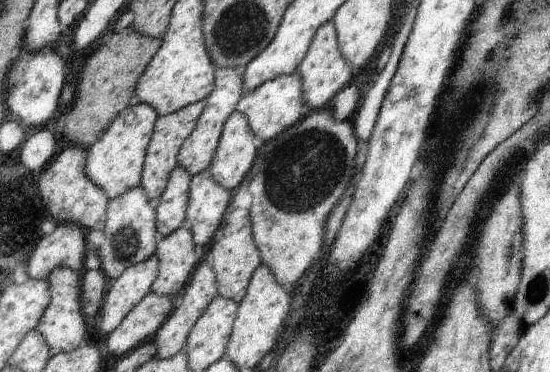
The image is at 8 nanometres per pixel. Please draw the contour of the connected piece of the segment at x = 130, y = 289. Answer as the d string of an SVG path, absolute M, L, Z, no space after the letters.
M155 255L127 269L117 280L112 280L96 333L105 333L106 336L112 334L126 320L130 311L153 292L159 274L160 261Z

